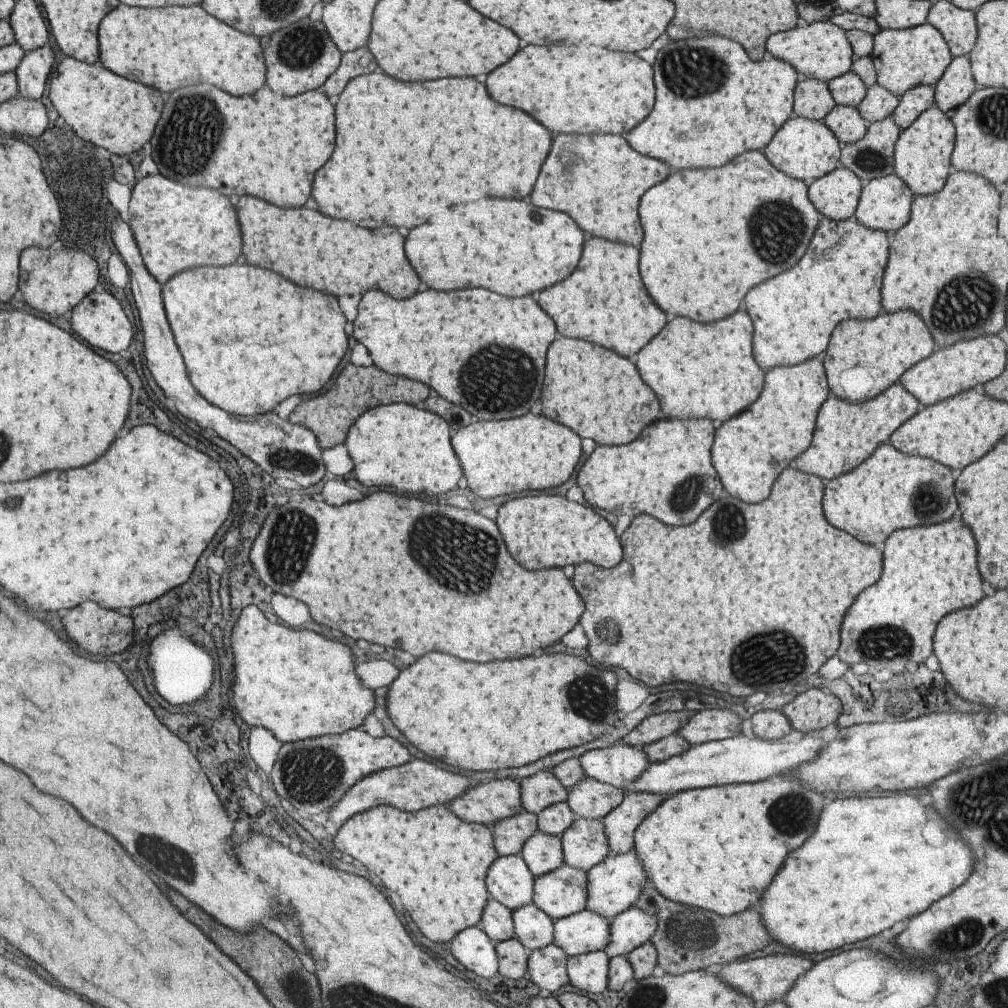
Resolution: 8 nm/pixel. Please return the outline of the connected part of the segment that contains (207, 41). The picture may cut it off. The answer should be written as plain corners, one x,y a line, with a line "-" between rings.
120,3
102,19
98,42
100,64
110,72
167,95
180,86
206,82
244,96
260,91
268,77
261,39
210,16
201,4
144,8

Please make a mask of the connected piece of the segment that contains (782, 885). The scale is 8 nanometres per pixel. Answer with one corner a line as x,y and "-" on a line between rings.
894,792
890,796
876,796
876,798
851,797
832,800
831,803
824,804
819,824
816,826
818,826
818,830
800,848
790,852
784,867
778,872
769,888
762,892
761,900
757,903
757,907
761,911
762,922
766,925
766,930
772,939
771,942
789,950
792,949
794,952
822,954
822,952
838,950
838,948
856,944
860,940
866,940
870,936
876,936
884,930
892,928
896,922
922,914
931,904
962,886
974,870
975,852
972,852
972,848
962,840
962,836
954,828
950,828
946,824
946,820
932,806
924,806
918,800
918,796
913,797
904,792

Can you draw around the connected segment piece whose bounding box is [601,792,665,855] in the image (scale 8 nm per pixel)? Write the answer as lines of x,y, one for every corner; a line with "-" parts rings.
630,792
612,812
601,819
610,855
628,854
633,849
634,832
664,798
661,794

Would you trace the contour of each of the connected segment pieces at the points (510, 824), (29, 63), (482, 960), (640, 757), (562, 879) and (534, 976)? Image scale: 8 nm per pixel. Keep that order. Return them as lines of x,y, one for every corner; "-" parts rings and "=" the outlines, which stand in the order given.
524,810
506,820
494,822
490,829
493,832
494,848
497,848
498,856
521,853
526,840
538,831
537,823
538,815
=
50,46
25,53
20,66
15,70
19,95
30,100
40,100
46,80
52,72
52,64
54,50
=
479,926
468,927
462,932
458,932
448,944
450,952
452,952
452,960
458,960
464,968
468,968
470,972
474,972
482,978
492,978
499,974
498,972
498,953
497,945
484,930
=
622,744
586,751
578,760
584,776
619,789
628,788
651,764
641,748
=
562,863
556,870
534,878
532,903
556,921
586,909
587,887
587,872
=
550,943
544,948
531,951
526,976
543,994
554,994
569,982
566,972
568,960
569,957
562,952
562,948

